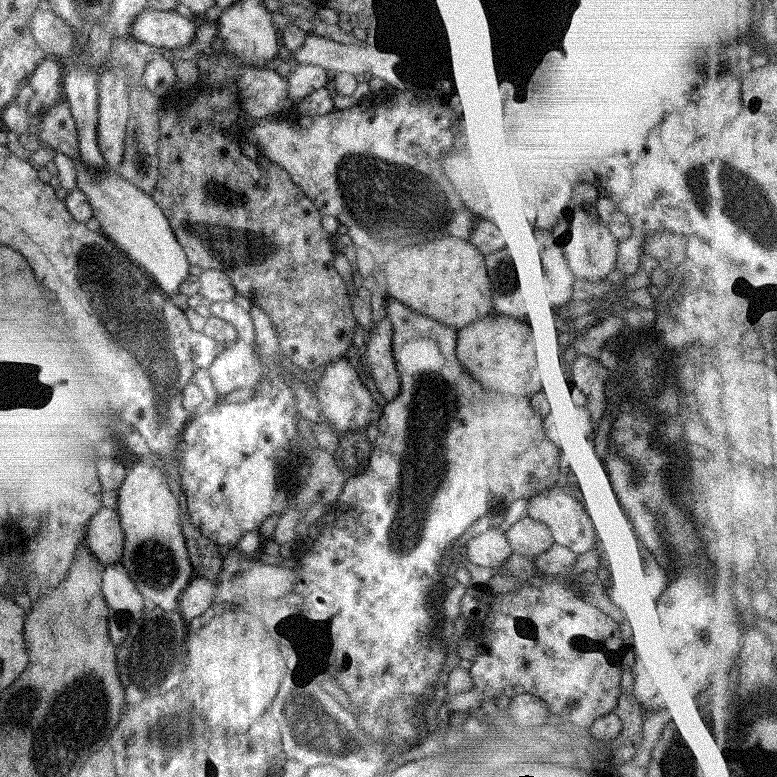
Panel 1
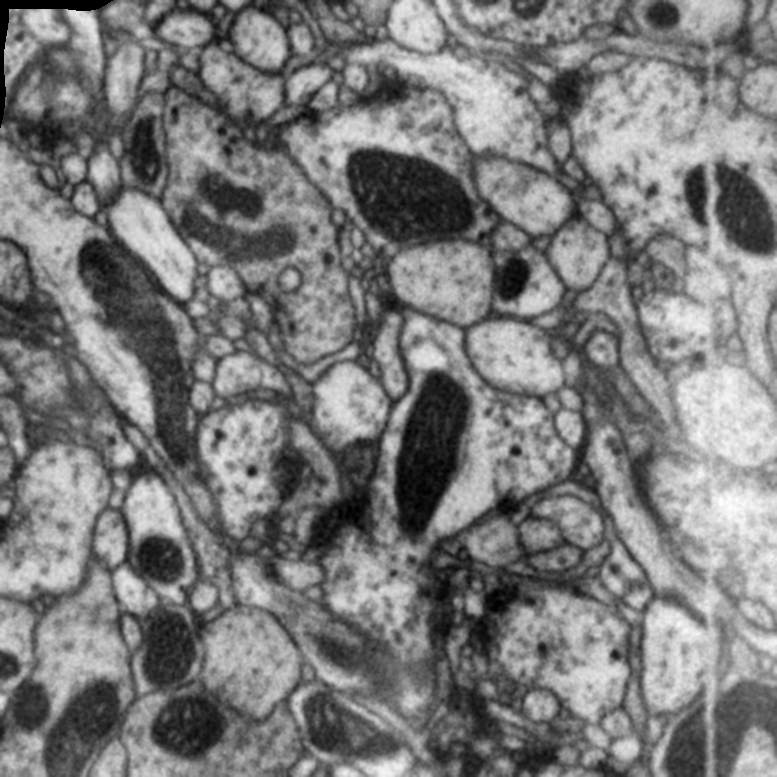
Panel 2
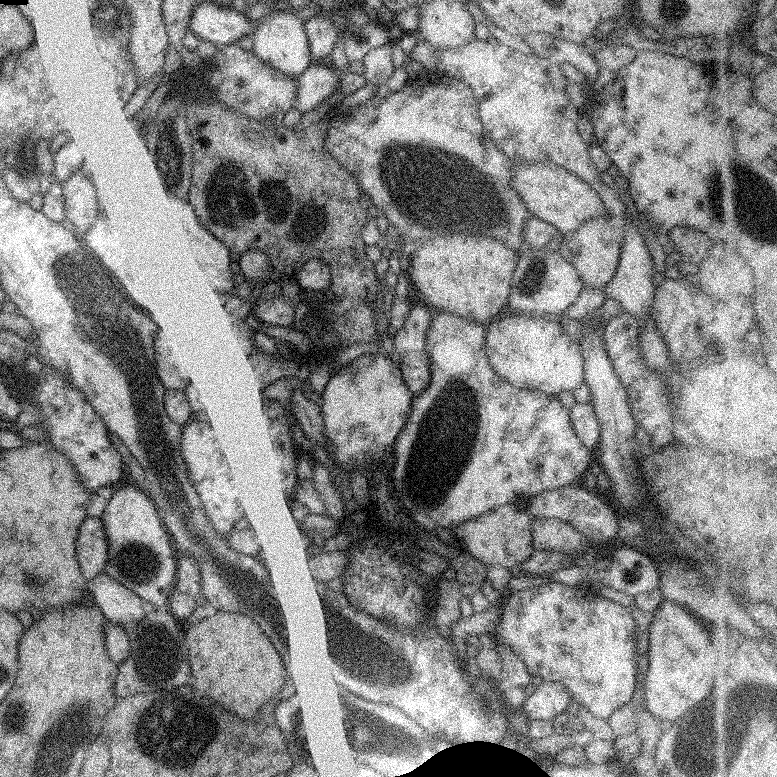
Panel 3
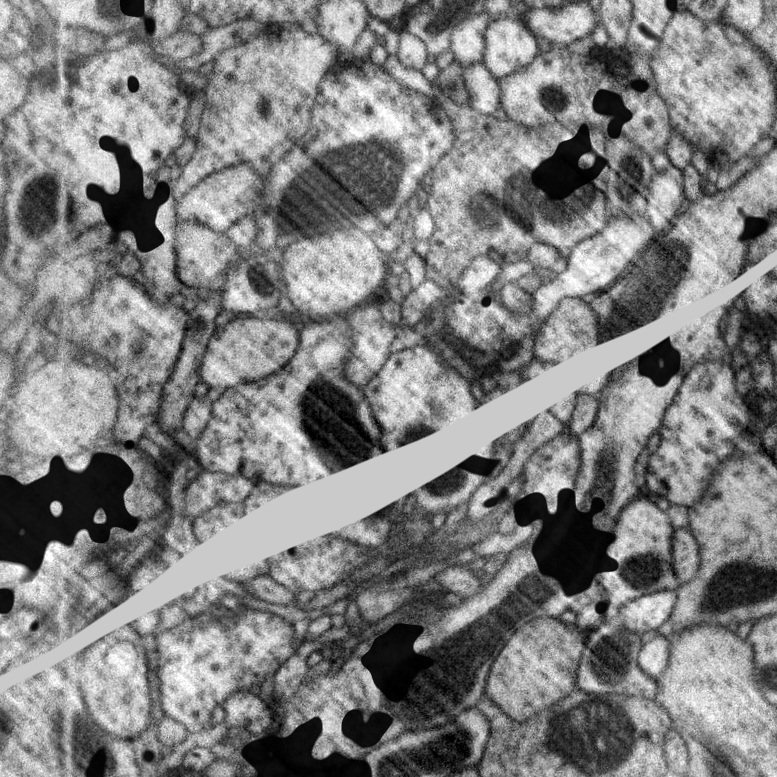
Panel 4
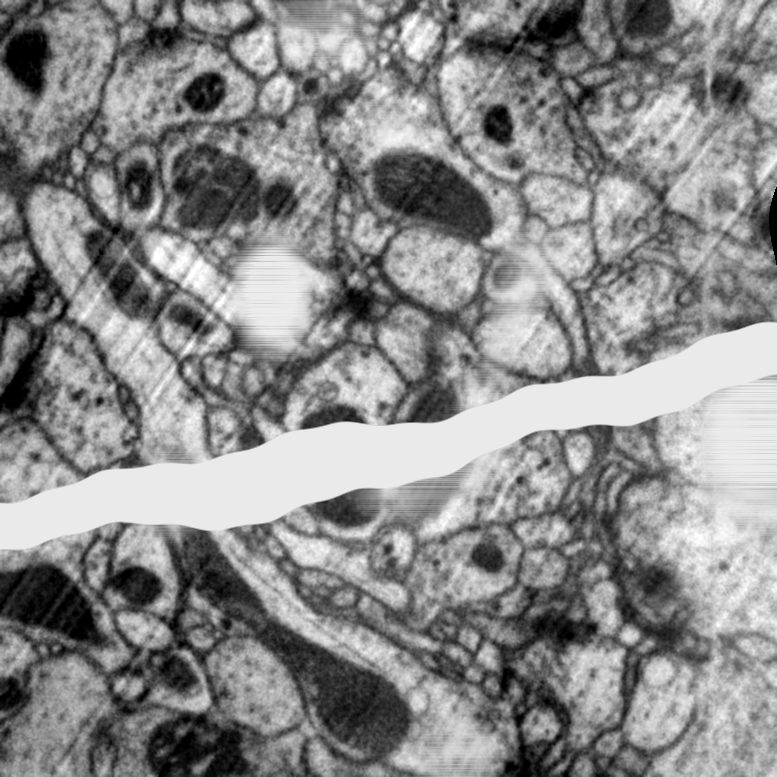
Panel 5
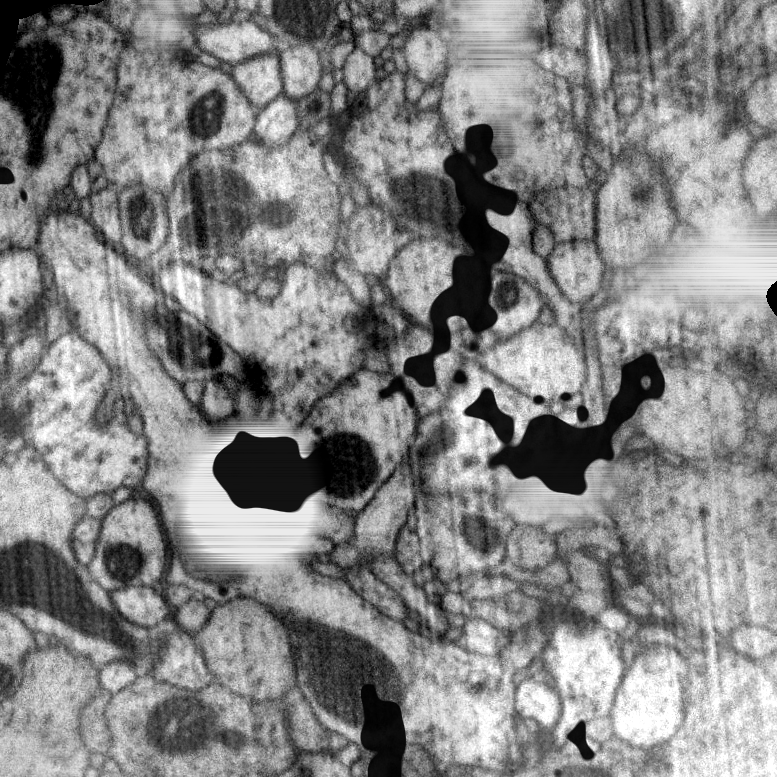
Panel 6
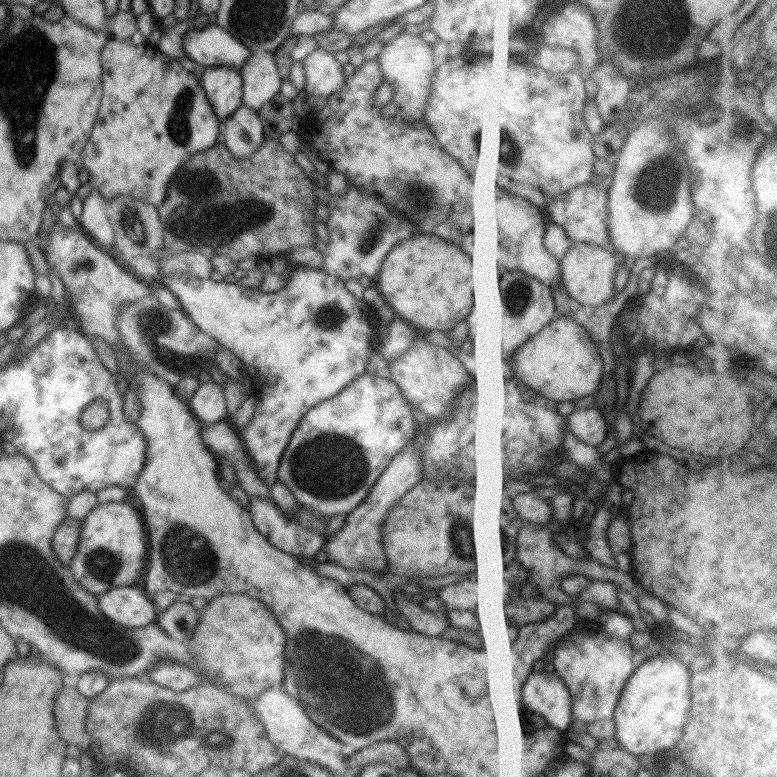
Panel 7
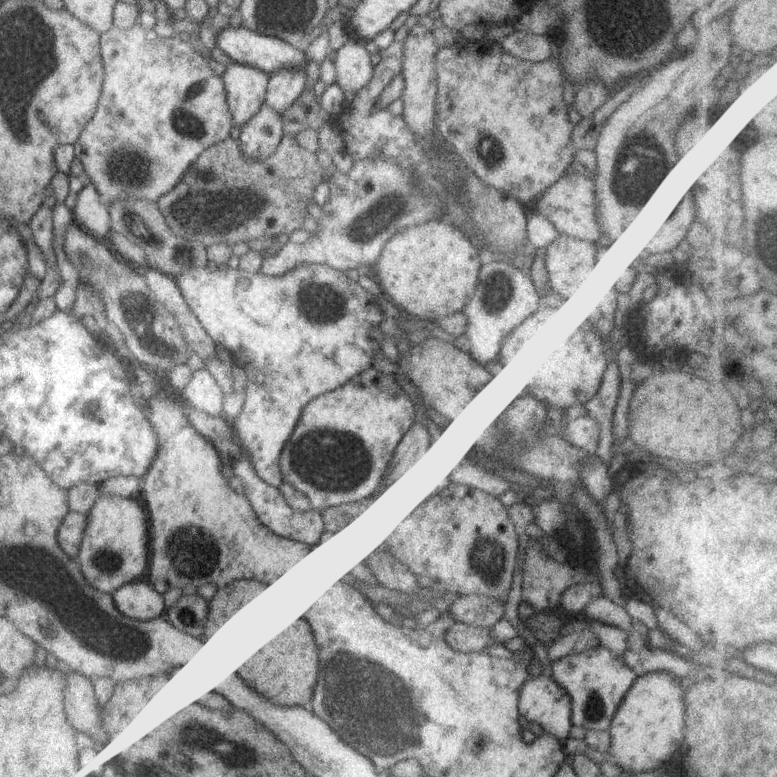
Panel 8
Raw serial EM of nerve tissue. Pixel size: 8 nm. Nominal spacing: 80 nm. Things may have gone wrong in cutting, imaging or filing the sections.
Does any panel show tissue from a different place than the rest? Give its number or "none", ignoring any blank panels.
none

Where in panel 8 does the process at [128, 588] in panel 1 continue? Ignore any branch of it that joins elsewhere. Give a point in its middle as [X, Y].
[141, 602]

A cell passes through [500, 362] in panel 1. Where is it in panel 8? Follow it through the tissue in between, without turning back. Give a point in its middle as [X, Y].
[565, 368]

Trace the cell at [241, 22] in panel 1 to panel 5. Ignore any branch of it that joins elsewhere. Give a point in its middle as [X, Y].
[255, 49]

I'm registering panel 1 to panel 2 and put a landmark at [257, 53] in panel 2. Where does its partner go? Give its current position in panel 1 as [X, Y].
[248, 56]

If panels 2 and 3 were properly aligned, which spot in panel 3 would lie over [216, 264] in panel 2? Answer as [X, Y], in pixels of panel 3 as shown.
[246, 254]

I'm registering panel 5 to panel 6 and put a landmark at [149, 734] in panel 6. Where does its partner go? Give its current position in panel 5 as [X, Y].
[154, 758]

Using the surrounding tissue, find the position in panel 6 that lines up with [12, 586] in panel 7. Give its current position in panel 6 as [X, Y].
[27, 586]

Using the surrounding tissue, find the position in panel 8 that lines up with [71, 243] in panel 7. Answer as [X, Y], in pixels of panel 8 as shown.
[67, 231]

